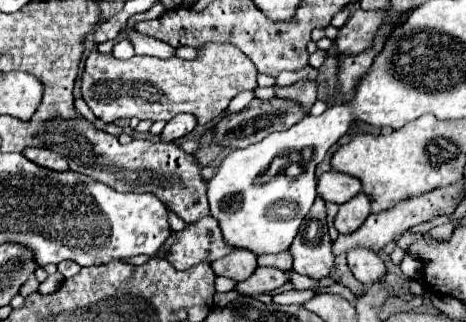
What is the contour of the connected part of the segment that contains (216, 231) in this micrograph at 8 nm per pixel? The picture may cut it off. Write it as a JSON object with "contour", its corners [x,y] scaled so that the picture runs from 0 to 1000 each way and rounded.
{"contour":[[[455,665],[403,696],[386,720],[369,720],[365,739],[348,758],[339,795],[361,807],[378,839],[403,839],[416,820],[442,807],[468,807],[506,776],[485,758],[468,683]]]}

